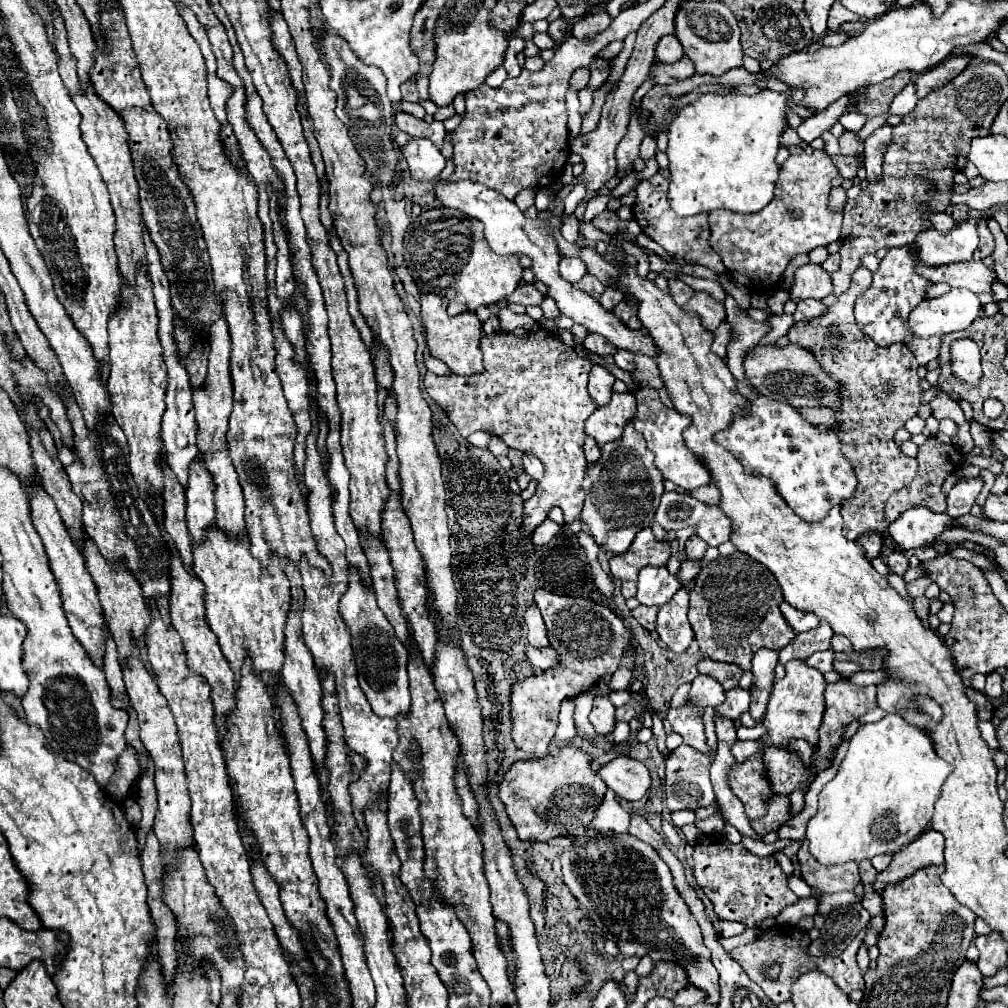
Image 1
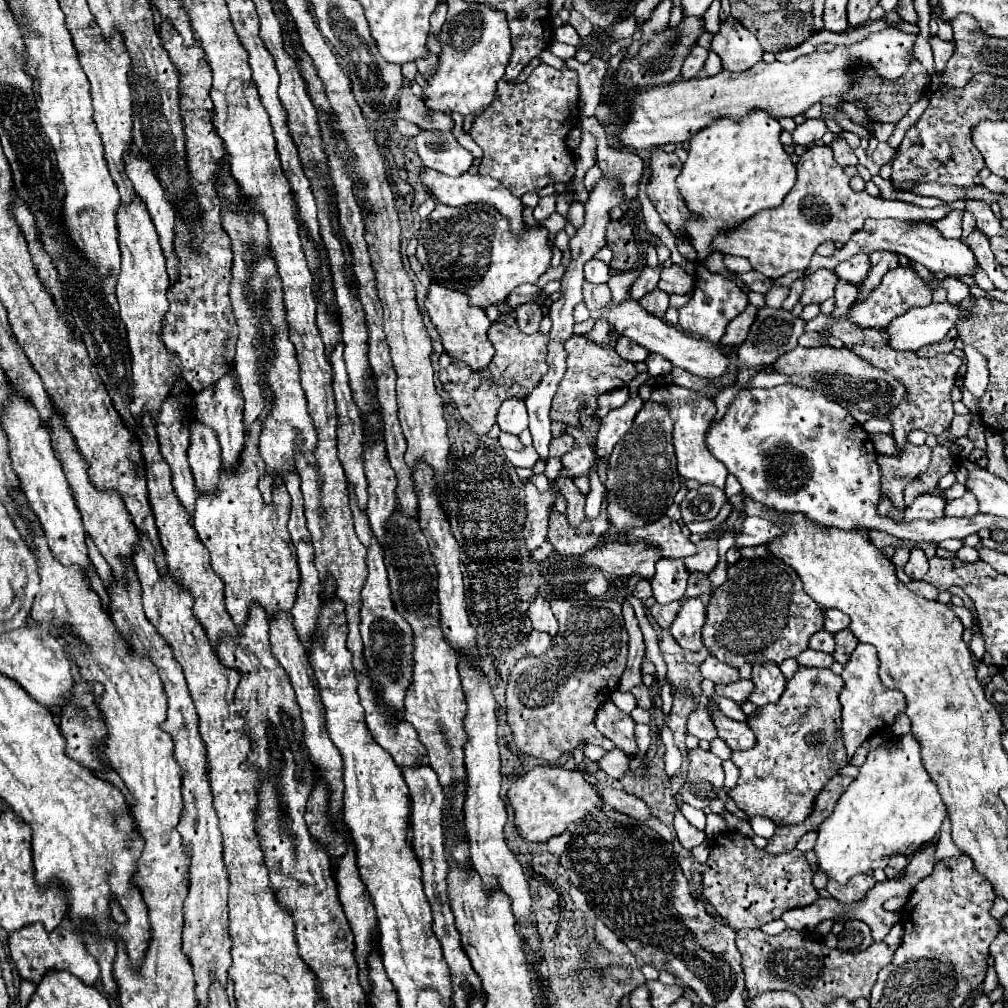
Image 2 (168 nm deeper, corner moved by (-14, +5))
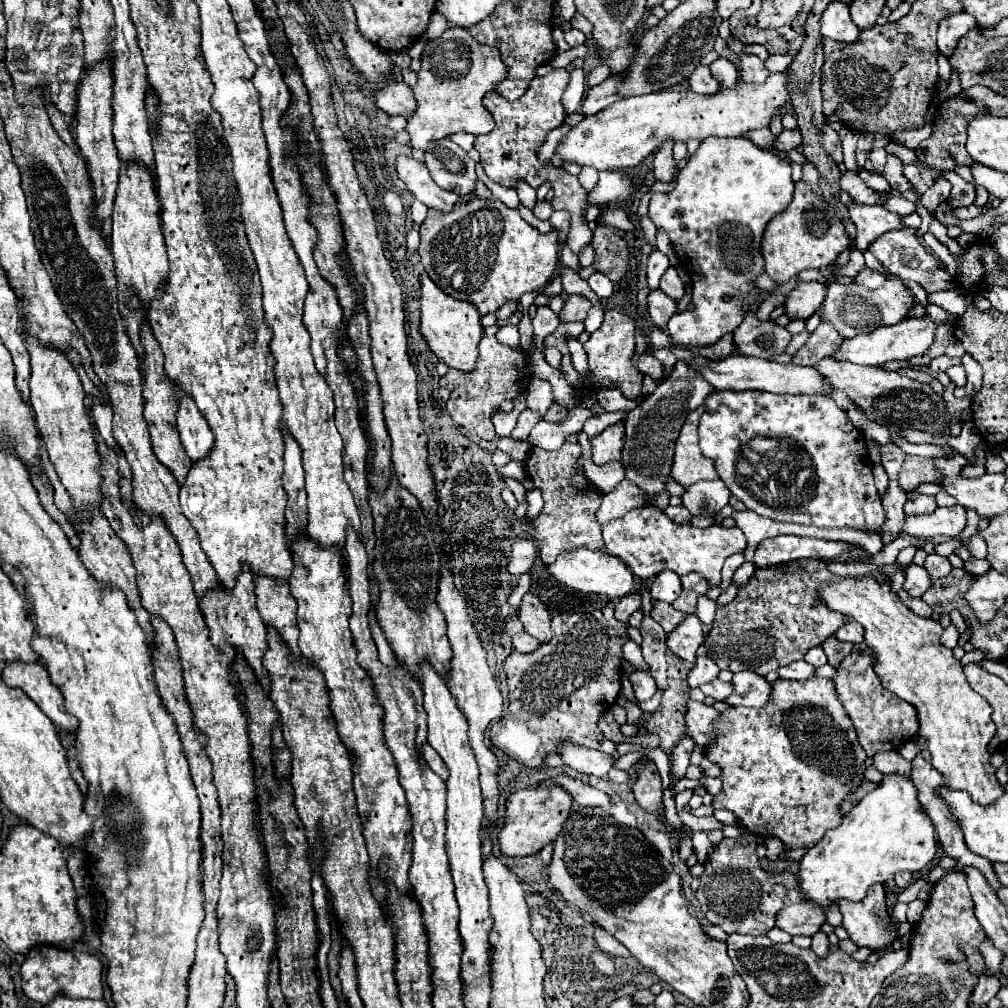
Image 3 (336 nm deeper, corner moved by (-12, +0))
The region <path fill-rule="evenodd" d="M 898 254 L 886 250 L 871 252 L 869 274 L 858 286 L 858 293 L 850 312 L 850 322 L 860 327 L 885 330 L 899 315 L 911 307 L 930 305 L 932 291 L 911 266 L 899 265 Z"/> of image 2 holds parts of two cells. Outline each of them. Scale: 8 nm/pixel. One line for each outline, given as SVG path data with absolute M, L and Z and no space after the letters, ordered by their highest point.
M878 250L871 252L869 274L865 277L864 281L858 286L858 293L854 304L861 302L867 295L869 295L878 284L882 277L885 277L886 273L890 272L897 266L899 266L898 254L896 252L890 252L886 250Z
M899 265L886 273L878 287L865 299L853 305L850 322L856 323L860 327L885 330L894 319L906 314L911 307L930 305L932 293L914 267Z

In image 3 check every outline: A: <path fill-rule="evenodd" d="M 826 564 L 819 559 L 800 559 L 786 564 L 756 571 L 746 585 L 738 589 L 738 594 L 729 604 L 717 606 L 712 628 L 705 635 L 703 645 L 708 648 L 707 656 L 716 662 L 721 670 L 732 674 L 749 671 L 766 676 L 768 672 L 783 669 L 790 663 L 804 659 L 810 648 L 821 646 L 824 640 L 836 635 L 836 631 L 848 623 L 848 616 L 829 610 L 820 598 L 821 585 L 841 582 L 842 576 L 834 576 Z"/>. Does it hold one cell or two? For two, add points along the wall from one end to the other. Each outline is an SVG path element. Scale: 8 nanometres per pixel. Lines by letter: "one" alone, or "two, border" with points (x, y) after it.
A: one

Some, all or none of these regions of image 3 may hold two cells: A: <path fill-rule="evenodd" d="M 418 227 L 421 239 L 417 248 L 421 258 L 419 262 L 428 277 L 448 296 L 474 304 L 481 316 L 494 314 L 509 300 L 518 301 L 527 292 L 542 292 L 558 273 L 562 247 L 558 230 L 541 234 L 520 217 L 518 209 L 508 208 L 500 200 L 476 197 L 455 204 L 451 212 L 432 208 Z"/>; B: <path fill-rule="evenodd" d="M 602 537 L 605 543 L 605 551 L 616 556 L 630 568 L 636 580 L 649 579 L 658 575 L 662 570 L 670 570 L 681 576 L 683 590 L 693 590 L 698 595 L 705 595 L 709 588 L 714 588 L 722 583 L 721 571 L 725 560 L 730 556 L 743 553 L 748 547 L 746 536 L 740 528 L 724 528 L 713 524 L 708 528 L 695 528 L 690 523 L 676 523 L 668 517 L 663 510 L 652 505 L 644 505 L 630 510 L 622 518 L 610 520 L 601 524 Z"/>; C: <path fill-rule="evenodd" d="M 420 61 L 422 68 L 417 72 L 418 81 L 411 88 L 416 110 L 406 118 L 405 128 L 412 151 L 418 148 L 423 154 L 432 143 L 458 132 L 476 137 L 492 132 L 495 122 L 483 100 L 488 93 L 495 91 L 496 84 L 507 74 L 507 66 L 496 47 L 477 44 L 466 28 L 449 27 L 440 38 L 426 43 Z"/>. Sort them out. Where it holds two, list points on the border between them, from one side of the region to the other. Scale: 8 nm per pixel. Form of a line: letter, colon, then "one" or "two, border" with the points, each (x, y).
A: one
B: two, border (681, 577), (686, 573), (696, 572), (709, 587)
C: one

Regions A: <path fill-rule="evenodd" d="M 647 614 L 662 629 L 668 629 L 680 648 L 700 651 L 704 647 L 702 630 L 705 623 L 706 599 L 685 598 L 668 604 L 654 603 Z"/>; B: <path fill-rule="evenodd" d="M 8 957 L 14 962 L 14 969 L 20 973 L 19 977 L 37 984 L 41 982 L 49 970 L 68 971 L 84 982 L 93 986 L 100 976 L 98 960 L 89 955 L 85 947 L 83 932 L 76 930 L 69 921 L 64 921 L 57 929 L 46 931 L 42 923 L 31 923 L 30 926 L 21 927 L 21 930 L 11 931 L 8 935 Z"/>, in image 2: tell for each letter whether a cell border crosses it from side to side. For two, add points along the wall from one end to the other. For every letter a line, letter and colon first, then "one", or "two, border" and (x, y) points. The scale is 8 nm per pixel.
A: two, border (683, 600), (669, 626), (669, 630)
B: one

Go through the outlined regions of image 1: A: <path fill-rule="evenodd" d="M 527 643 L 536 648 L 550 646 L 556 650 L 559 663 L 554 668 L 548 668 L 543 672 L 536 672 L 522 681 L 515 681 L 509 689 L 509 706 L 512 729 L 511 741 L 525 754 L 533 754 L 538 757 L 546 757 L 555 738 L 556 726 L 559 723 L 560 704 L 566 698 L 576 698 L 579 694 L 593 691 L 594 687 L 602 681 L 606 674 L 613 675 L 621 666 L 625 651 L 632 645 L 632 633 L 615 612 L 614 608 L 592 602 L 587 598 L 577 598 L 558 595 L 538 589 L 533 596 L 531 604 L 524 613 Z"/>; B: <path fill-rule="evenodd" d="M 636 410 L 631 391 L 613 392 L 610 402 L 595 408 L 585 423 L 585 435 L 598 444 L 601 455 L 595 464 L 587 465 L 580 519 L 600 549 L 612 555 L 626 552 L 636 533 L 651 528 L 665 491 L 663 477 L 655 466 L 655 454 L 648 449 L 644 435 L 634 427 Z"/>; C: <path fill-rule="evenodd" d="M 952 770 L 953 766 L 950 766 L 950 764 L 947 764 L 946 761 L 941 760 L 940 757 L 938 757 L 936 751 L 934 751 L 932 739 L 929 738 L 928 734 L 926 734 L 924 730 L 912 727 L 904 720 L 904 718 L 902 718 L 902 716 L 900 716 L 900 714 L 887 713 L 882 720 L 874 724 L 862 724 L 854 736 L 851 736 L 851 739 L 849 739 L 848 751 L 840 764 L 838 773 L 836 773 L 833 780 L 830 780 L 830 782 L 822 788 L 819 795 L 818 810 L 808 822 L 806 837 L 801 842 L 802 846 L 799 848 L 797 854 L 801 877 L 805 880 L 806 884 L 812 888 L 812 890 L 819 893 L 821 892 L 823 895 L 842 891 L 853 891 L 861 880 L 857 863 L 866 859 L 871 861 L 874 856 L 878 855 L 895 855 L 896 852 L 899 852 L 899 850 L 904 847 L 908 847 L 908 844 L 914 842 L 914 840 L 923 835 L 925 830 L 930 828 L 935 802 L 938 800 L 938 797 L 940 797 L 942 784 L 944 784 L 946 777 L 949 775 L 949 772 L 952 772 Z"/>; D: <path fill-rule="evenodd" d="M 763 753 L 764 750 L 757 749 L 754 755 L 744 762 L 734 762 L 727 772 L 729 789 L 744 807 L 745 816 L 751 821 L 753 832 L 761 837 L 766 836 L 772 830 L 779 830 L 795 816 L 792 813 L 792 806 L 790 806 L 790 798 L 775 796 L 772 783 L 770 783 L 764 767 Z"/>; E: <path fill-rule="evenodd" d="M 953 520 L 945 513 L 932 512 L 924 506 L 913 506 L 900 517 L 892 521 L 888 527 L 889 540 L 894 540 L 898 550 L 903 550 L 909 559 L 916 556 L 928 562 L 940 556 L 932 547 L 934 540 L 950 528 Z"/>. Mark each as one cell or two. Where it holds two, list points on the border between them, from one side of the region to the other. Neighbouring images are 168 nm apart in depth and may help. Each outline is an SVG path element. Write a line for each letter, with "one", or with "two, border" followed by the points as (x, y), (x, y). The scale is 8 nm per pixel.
A: two, border (534, 602), (546, 628), (549, 644)
B: two, border (632, 421), (629, 420), (623, 426), (623, 430), (617, 438), (607, 441), (600, 447)
C: two, border (805, 839), (811, 855), (824, 866), (856, 863)
D: two, border (774, 796), (767, 802), (767, 808), (763, 817), (750, 820)
E: two, border (931, 545), (911, 547), (904, 551)

